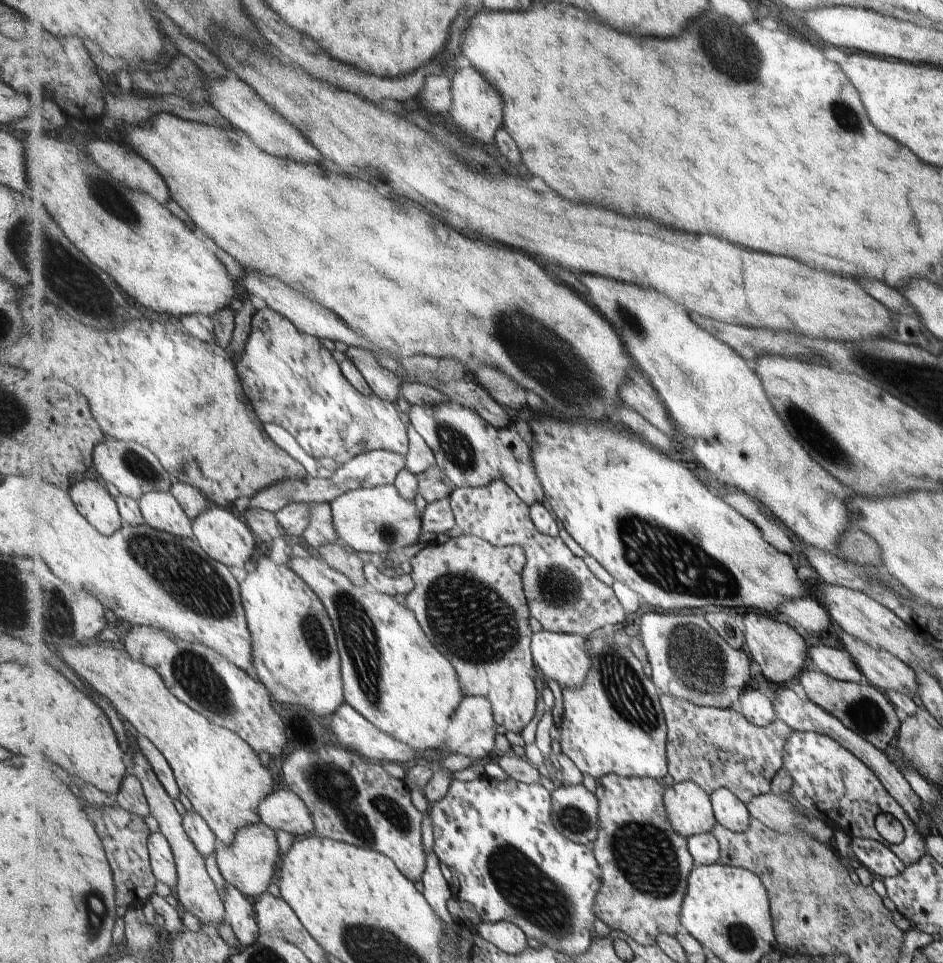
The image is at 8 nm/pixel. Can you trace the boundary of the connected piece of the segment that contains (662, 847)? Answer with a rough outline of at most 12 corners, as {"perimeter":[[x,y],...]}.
{"perimeter":[[595,782],[596,915],[643,945],[675,937],[696,866],[667,786]]}

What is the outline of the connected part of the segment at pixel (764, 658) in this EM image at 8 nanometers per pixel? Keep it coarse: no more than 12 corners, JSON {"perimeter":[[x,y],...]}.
{"perimeter":[[749,612],[746,648],[775,687],[805,672],[810,647],[783,617]]}

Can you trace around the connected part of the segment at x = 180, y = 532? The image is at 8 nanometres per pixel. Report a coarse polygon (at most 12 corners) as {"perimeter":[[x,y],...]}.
{"perimeter":[[172,491],[144,494],[147,525],[195,538],[194,521]]}

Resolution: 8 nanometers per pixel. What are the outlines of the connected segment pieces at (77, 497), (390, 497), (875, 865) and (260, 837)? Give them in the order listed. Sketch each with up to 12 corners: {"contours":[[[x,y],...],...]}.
{"contours":[[[81,477],[71,496],[101,534],[125,525],[118,502],[97,480]],[[396,483],[330,503],[341,546],[398,557],[423,532]],[[852,837],[849,848],[874,878],[908,865],[875,839]],[[263,822],[219,843],[226,882],[254,900],[278,878],[277,832]]]}

